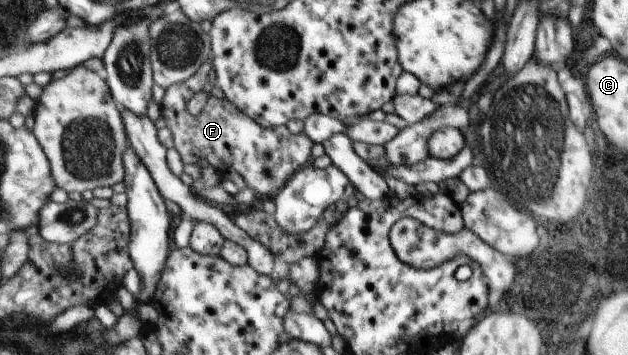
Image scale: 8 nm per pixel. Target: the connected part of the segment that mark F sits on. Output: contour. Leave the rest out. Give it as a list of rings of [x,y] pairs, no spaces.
[[[207,62],[199,74],[178,85],[169,86],[160,103],[161,118],[173,136],[174,148],[181,156],[183,164],[196,165],[202,170],[212,165],[221,170],[231,168],[245,180],[245,185],[261,196],[273,196],[277,190],[286,186],[295,174],[295,170],[303,168],[311,160],[313,142],[304,132],[294,134],[289,128],[263,128],[255,120],[249,118],[237,109],[228,99],[217,99],[210,96],[205,109],[194,113],[188,107],[189,100],[202,90],[208,82],[212,62]]]

